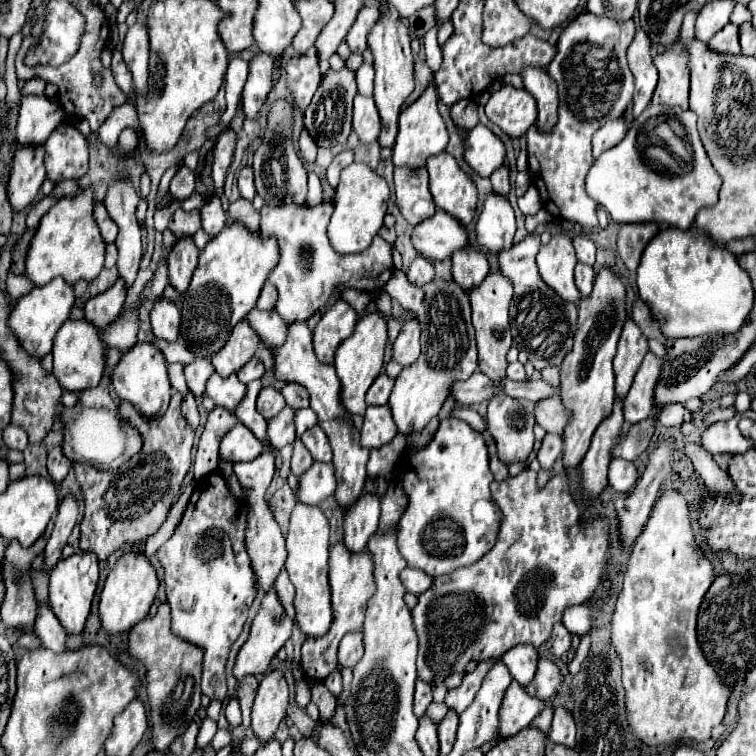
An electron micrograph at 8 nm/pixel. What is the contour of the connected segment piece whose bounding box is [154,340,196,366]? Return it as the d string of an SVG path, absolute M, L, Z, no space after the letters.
M156 340L154 344L158 344L158 348L164 352L168 364L172 364L172 362L180 362L180 364L186 366L186 364L190 364L190 362L196 358L196 356L188 350L188 346L186 346L184 340L178 340L178 342L172 342L172 344L162 342L162 340Z

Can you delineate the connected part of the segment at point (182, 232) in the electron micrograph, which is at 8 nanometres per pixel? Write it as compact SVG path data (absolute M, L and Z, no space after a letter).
M178 208L168 224L168 230L176 236L176 238L186 238L186 236L194 236L200 230L200 210L194 208L190 212L184 212L182 208Z

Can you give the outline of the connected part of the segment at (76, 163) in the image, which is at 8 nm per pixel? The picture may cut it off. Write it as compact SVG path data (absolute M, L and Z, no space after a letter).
M62 122L44 144L46 176L52 182L80 180L88 170L88 142L74 124Z

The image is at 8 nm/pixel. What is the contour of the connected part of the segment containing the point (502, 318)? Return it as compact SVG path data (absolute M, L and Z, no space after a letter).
M490 272L480 286L468 292L472 302L472 322L476 328L476 342L478 342L478 362L480 372L492 378L506 376L506 352L512 346L512 334L510 334L510 320L508 320L508 308L512 302L512 286L510 280L502 272Z

